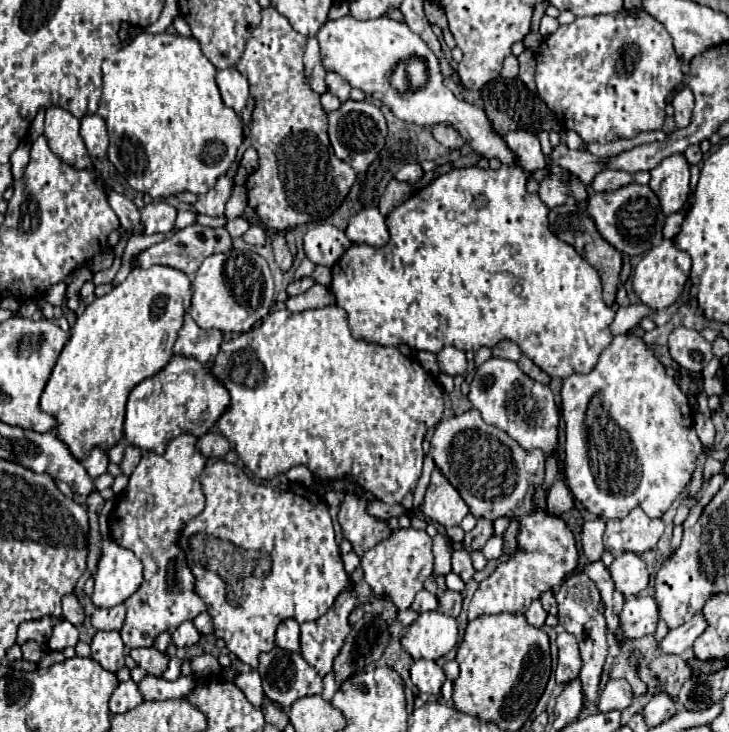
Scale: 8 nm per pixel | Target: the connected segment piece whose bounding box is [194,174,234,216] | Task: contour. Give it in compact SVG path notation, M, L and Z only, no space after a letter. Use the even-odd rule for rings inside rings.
M224 174L218 178L216 186L210 188L206 192L206 196L202 196L194 208L198 214L206 214L206 216L220 216L224 214L224 204L228 202L228 198L232 196L232 188L234 188L234 178Z

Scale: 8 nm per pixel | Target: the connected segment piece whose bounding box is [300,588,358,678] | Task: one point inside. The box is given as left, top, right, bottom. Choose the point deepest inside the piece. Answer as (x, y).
(322, 639)

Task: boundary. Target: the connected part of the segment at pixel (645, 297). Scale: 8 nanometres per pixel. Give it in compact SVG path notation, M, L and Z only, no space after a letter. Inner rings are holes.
M662 240L662 244L652 248L634 268L632 288L634 288L636 296L648 308L660 312L660 310L666 310L668 306L672 306L678 300L678 296L680 296L680 292L682 292L682 288L688 280L688 274L690 274L690 256L686 256L686 252L676 250L672 240Z

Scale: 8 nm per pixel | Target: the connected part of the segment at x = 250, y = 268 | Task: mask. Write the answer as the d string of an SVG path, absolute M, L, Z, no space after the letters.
M230 250L226 254L212 254L208 256L202 266L198 268L192 280L192 302L190 302L190 316L202 330L222 330L222 332L248 332L256 322L266 318L274 304L274 282L266 260L256 252L238 252Z

